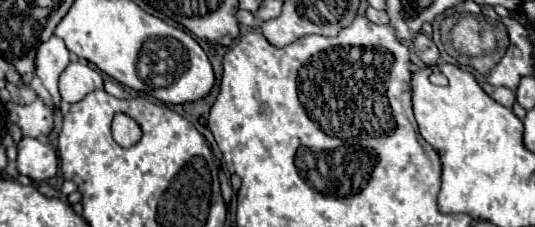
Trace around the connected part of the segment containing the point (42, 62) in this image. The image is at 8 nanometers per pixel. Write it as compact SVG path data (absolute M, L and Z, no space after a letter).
M51 36L37 50L37 60L35 60L37 70L35 70L35 74L41 78L43 86L49 90L57 114L61 114L61 96L59 96L59 90L57 90L57 80L59 80L59 74L67 68L69 62L71 62L71 52L67 50L65 42L57 36Z

